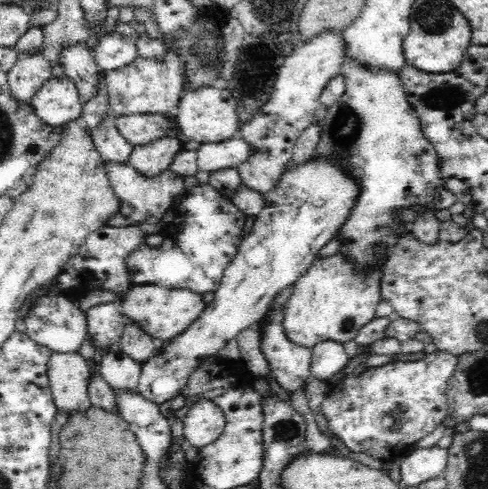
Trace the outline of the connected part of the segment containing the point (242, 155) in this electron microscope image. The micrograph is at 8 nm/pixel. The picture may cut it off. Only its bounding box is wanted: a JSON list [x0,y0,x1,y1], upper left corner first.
[195,136,254,173]

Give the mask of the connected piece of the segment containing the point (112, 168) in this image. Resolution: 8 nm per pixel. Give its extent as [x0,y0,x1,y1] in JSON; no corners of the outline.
[105,163,187,223]

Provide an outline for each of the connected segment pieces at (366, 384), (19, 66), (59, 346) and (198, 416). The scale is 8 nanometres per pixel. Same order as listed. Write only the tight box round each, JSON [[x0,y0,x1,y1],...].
[[320,351,458,461],[8,52,54,104],[22,294,88,353],[183,399,226,448]]

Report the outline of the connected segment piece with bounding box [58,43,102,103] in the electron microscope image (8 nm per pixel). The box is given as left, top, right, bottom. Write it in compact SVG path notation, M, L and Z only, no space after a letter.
M68 44L60 52L58 63L64 67L65 76L76 85L81 101L88 102L95 93L98 75L102 70L96 65L87 44Z

